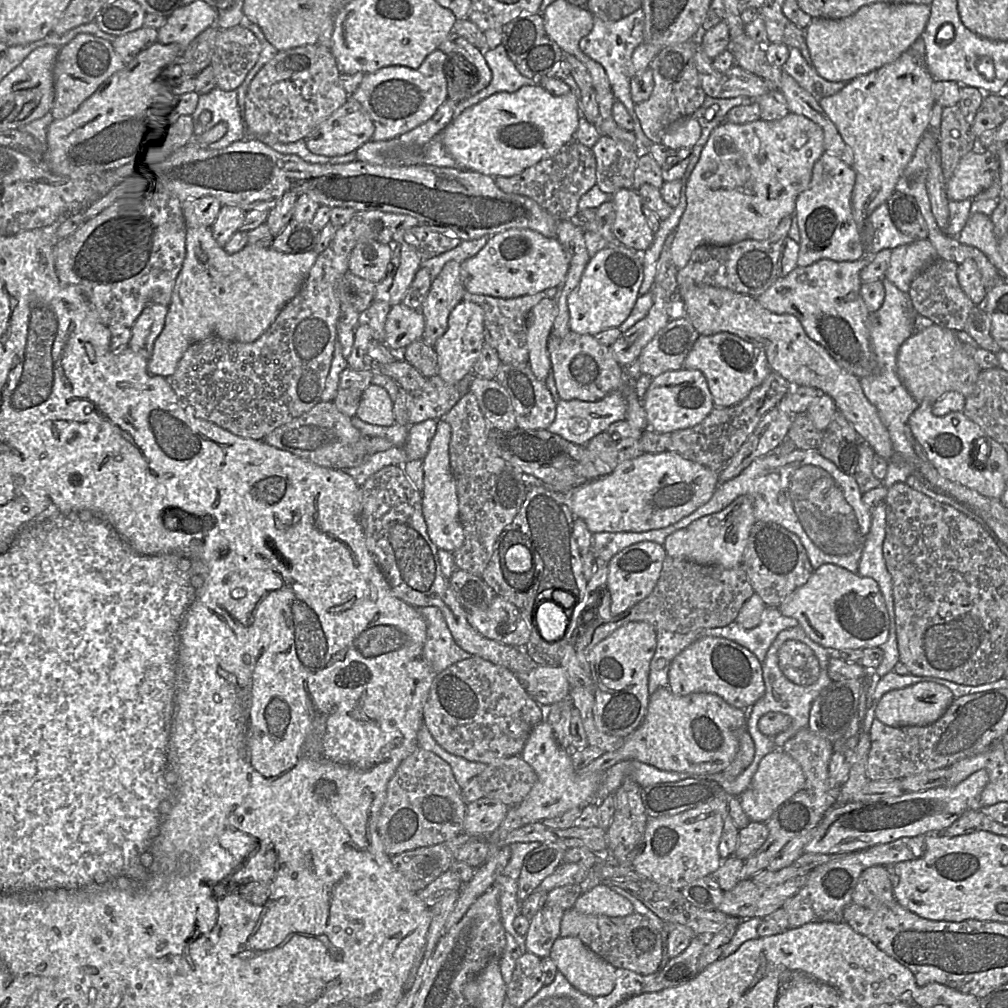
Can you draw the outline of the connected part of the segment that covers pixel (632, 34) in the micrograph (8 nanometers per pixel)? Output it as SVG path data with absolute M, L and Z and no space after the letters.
M641 8L616 21L594 17L592 30L579 42L580 50L604 67L616 101L622 103L632 117L635 103L630 96L629 61L634 50L644 41L644 23L645 14Z

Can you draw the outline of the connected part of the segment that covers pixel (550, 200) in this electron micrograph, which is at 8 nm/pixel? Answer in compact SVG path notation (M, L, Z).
M575 142L563 146L556 154L510 177L494 177L505 193L529 197L557 220L571 220L579 214L580 198L596 185L596 161L593 155Z

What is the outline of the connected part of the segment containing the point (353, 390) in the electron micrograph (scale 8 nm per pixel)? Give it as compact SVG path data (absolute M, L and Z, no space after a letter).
M345 368L339 379L339 385L334 403L343 414L354 417L364 390L372 383L375 368L354 370Z

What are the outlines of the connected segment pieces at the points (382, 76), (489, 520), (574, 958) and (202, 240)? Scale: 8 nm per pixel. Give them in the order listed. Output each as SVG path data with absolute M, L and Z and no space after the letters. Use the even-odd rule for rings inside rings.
M437 49L429 54L417 69L390 66L366 74L359 87L350 95L361 104L374 123L374 141L390 140L420 126L433 117L448 99L447 80L444 74L446 55Z
M465 393L459 401L441 418L451 426L449 443L450 466L456 481L459 501L459 516L464 530L464 543L453 553L458 569L481 577L494 551L498 536L519 512L527 493L527 478L496 451L489 438L490 426L481 412L476 396Z
M559 937L549 958L578 991L589 997L610 994L616 983L616 968L575 937Z
M187 228L186 256L172 291L164 328L147 362L149 372L169 377L191 345L212 337L241 343L256 341L299 292L318 255L314 250L289 254L251 245L229 254L218 245L211 228Z

